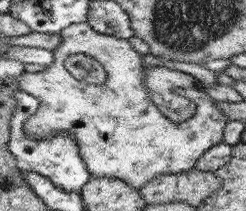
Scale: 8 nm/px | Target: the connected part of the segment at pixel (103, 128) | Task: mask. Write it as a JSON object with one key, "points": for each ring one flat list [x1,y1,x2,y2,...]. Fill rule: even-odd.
{"points":[[89,22,76,23,61,32,62,43,55,50,55,61,43,71,37,73,25,72,19,83,22,90,37,96,42,101,41,110,26,123,26,130,34,139,44,140,55,132,67,130,75,134,80,145,82,156,89,164,93,176,109,176,129,184,132,188,140,189,156,176,184,173,196,168,197,160,223,141,224,127,228,116,217,108,212,97,205,88,177,88,175,93,195,102,195,114,184,122,170,120,166,113,158,108,146,84,146,69,142,62,142,52,134,48,128,39,118,39,108,36,93,27],[73,54,87,54,97,58,107,72,106,84,90,84,76,78,67,67,67,60]]}

